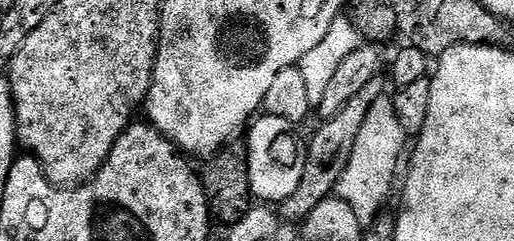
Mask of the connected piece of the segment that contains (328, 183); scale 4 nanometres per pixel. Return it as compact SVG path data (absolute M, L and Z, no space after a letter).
M377 78L366 82L366 86L362 86L362 90L358 90L358 94L354 94L354 98L350 98L350 102L346 102L346 106L338 110L338 114L327 117L323 121L324 125L313 134L309 144L307 141L300 188L294 190L294 194L290 194L290 198L286 198L278 208L284 220L304 221L314 210L314 206L318 206L318 202L329 199L335 193L336 184L350 162L350 154L354 154L354 142L358 142L358 133L362 131L362 122L366 122L366 114L370 112L370 106L374 106L374 102L385 95L386 88L382 80Z

